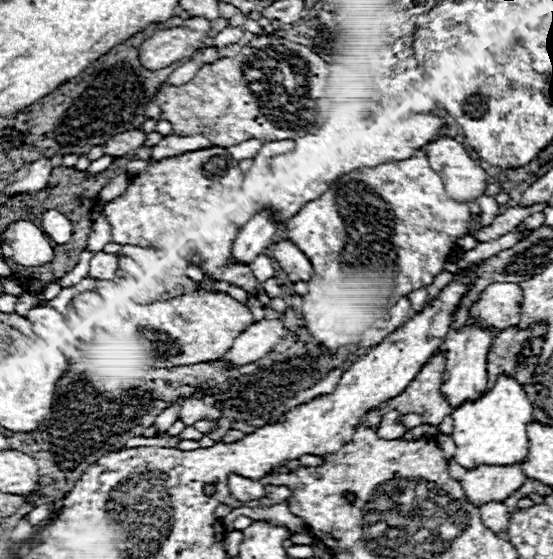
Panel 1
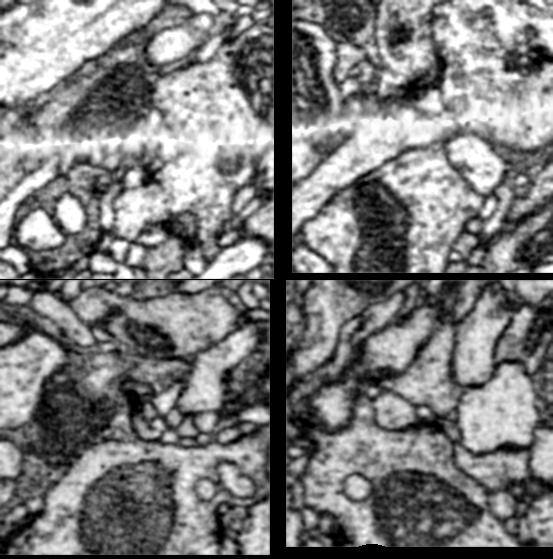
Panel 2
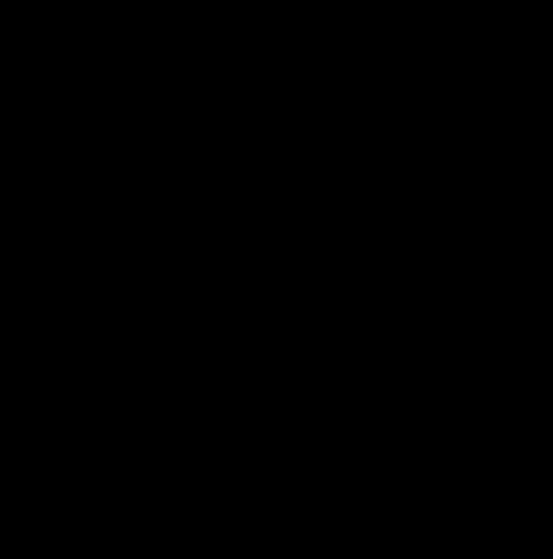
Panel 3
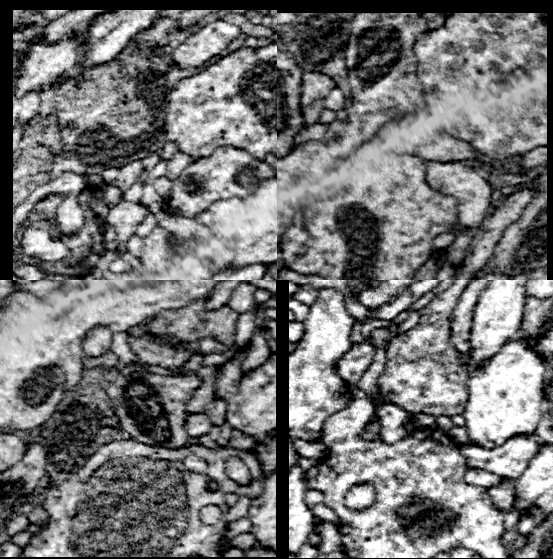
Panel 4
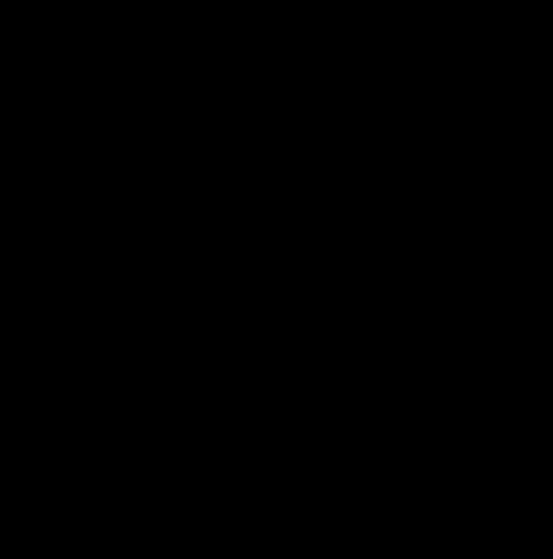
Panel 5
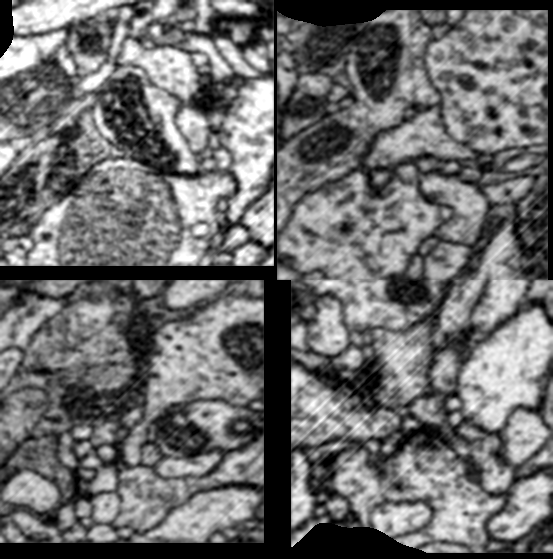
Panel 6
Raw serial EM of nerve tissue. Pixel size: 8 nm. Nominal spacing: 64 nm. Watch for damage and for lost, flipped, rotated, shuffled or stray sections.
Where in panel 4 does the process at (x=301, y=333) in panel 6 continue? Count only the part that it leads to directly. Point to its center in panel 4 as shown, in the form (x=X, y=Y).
(x=294, y=331)

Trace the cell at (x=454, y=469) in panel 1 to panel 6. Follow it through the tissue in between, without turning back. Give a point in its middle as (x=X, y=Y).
(x=526, y=433)

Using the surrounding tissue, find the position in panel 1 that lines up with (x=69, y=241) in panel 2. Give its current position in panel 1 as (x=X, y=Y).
(x=56, y=253)

